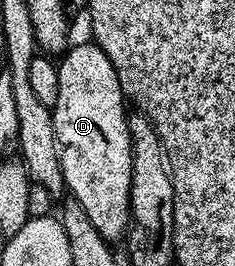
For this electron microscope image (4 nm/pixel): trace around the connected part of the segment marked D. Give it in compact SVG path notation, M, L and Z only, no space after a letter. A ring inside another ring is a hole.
M94 41L88 43L80 43L69 46L68 50L63 52L62 58L58 63L58 101L52 109L52 120L54 121L54 137L58 145L58 157L62 165L62 177L64 178L64 186L67 194L71 198L78 201L78 205L82 205L82 209L86 209L86 217L90 217L90 222L94 224L94 229L98 229L98 233L102 233L102 237L109 241L115 239L123 240L125 238L129 222L132 218L130 213L130 181L132 180L132 138L130 137L130 129L128 128L129 108L124 108L126 104L126 96L122 85L118 81L118 73L114 69L114 65L110 65L110 57L106 57L106 53Z

